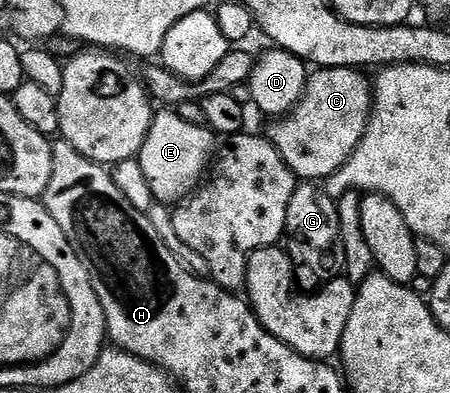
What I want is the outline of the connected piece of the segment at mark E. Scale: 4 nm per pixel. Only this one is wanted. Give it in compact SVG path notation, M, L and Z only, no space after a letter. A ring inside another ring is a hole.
M164 109L161 115L159 112L153 118L138 158L142 173L146 173L146 181L150 181L155 202L175 205L181 199L188 198L200 186L214 155L212 139L214 140L214 135L208 127L190 125L182 121L182 117L175 110Z

